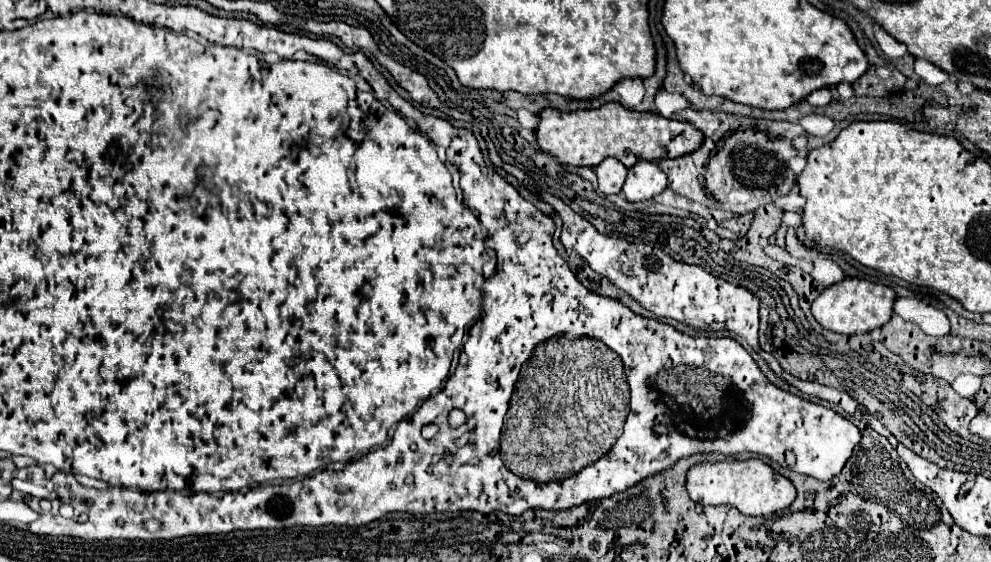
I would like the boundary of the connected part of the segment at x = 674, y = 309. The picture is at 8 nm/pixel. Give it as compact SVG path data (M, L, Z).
M554 202L554 210L558 210L558 214L564 222L562 244L566 248L578 252L592 270L606 276L616 288L624 290L628 296L632 296L638 304L642 304L654 316L672 318L672 320L682 322L682 324L699 321L712 330L723 329L726 326L730 332L736 332L738 336L742 336L768 362L772 372L776 376L780 376L782 380L786 380L790 386L796 386L804 394L818 396L820 400L838 404L850 416L860 416L864 412L862 406L856 400L852 400L846 392L838 392L838 390L834 390L830 386L824 386L824 384L818 384L818 382L804 382L804 380L798 380L792 374L784 372L780 368L780 364L776 362L776 358L760 348L760 344L758 344L760 300L750 290L746 290L742 286L734 286L730 282L722 282L716 276L704 272L700 266L690 266L690 264L684 264L684 262L676 262L656 246L630 244L624 238L604 236L586 218L576 214L564 202Z

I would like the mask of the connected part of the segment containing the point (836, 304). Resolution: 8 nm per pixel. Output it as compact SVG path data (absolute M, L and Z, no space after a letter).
M844 278L842 282L826 288L814 302L812 314L820 326L840 334L864 334L874 328L882 328L892 318L892 306L896 302L896 292L888 286L874 284L860 278Z

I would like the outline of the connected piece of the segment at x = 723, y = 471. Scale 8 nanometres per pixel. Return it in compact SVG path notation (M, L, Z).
M724 460L716 464L698 464L688 470L686 488L690 498L702 506L728 504L746 516L772 516L790 508L792 500L796 498L794 484L782 474L774 472L762 460Z

